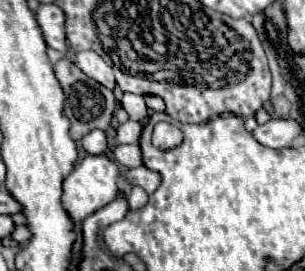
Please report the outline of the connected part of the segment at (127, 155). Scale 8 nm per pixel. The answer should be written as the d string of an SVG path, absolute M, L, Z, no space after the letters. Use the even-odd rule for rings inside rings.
M119 144L115 150L115 158L125 168L135 168L141 164L141 148L139 144Z

